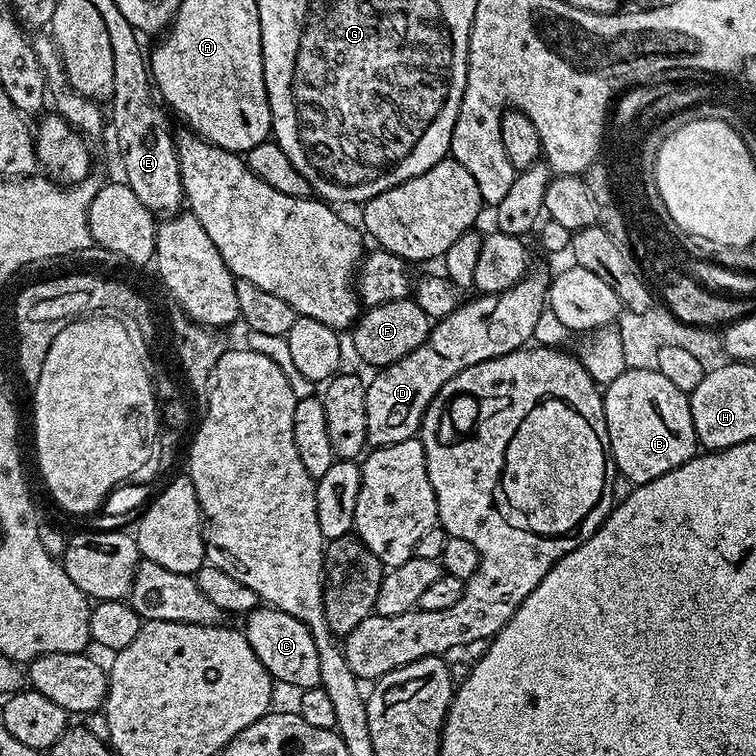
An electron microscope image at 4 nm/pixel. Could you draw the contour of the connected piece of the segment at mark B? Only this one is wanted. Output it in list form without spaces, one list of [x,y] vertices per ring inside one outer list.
[[[629,367],[603,389],[606,430],[610,434],[610,450],[615,471],[635,486],[662,478],[670,470],[682,466],[698,452],[694,422],[688,396],[674,382],[662,378],[655,367]]]

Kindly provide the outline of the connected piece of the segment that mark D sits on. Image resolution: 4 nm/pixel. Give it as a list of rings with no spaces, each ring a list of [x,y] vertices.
[[[534,272],[525,275],[523,280],[504,292],[480,294],[475,297],[477,300],[465,299],[455,311],[435,321],[429,327],[428,336],[422,342],[422,346],[410,350],[410,354],[398,358],[398,362],[387,364],[386,367],[379,369],[375,373],[376,377],[367,381],[366,430],[368,444],[372,448],[381,448],[394,442],[413,439],[420,431],[424,411],[430,406],[440,387],[450,382],[450,378],[454,378],[470,366],[478,366],[478,362],[486,362],[490,358],[510,354],[515,348],[523,348],[532,340],[534,325],[538,323],[538,317],[546,311],[550,283],[547,275],[544,277],[542,273]]]

